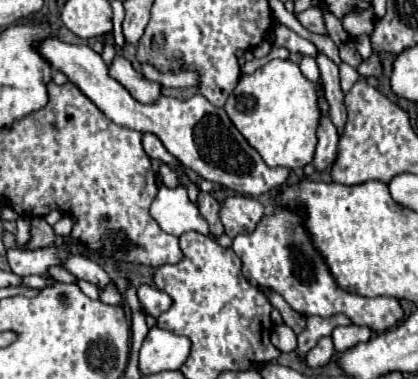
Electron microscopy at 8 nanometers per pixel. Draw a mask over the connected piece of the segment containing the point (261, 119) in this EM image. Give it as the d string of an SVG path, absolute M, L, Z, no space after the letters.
M270 60L254 74L242 72L238 86L224 104L226 114L248 144L258 150L270 166L296 170L312 162L316 148L316 126L320 110L316 106L316 86L308 82L292 60Z

